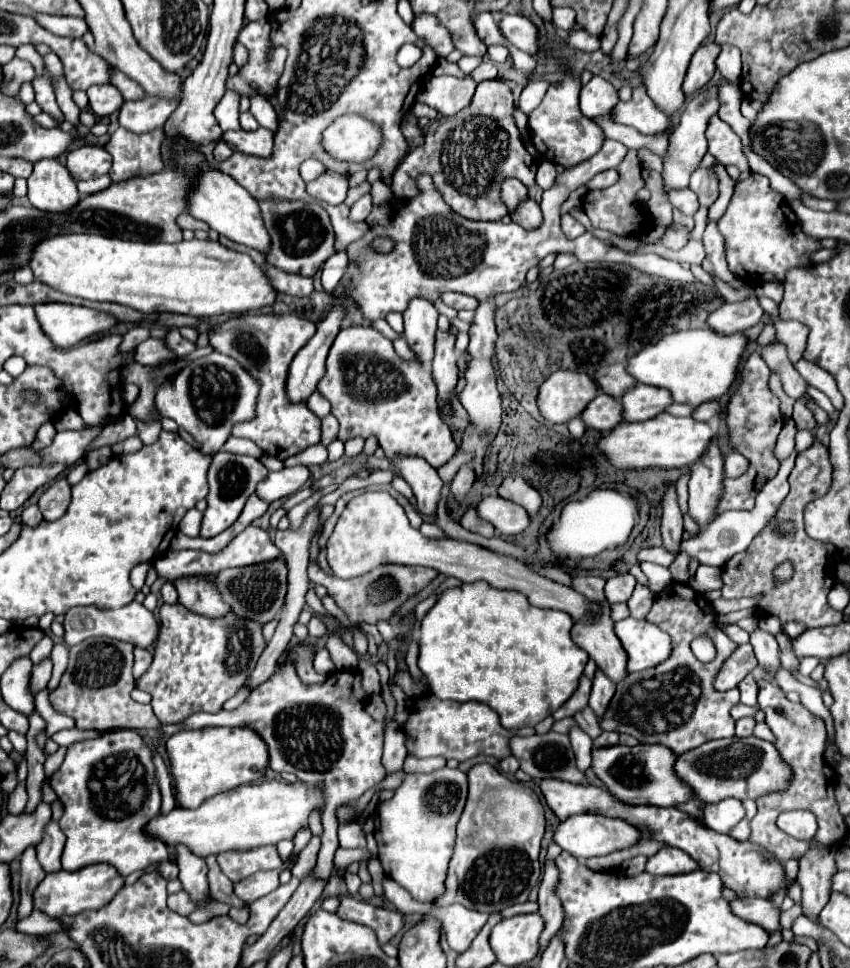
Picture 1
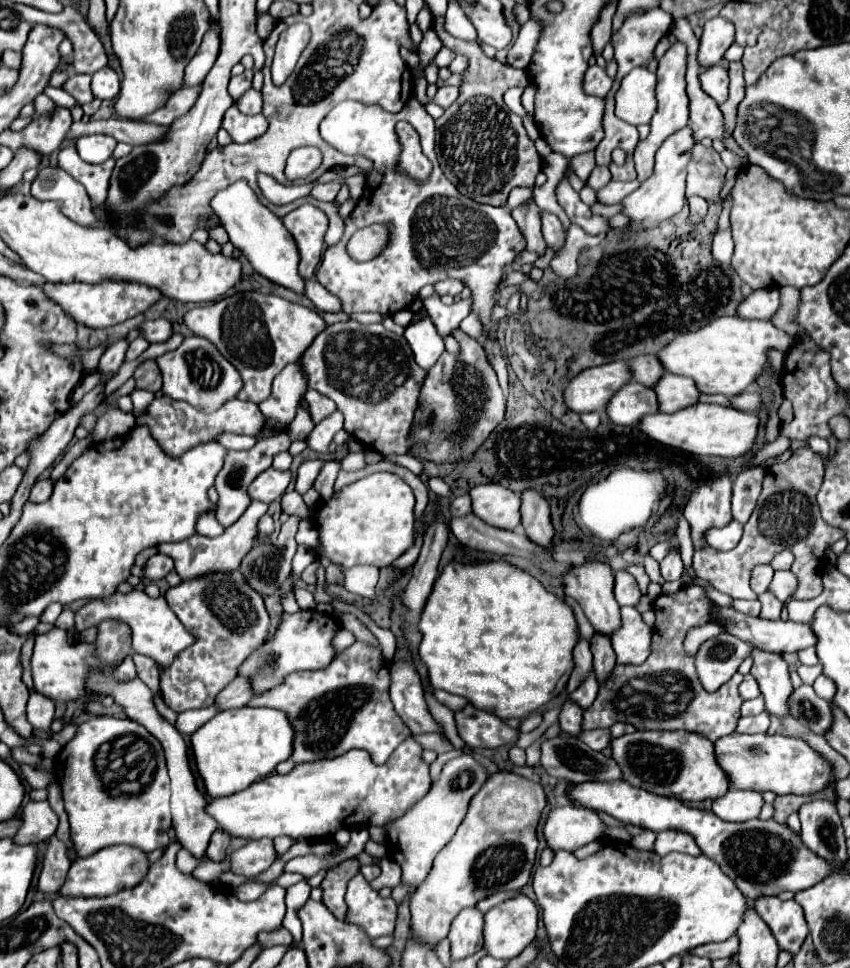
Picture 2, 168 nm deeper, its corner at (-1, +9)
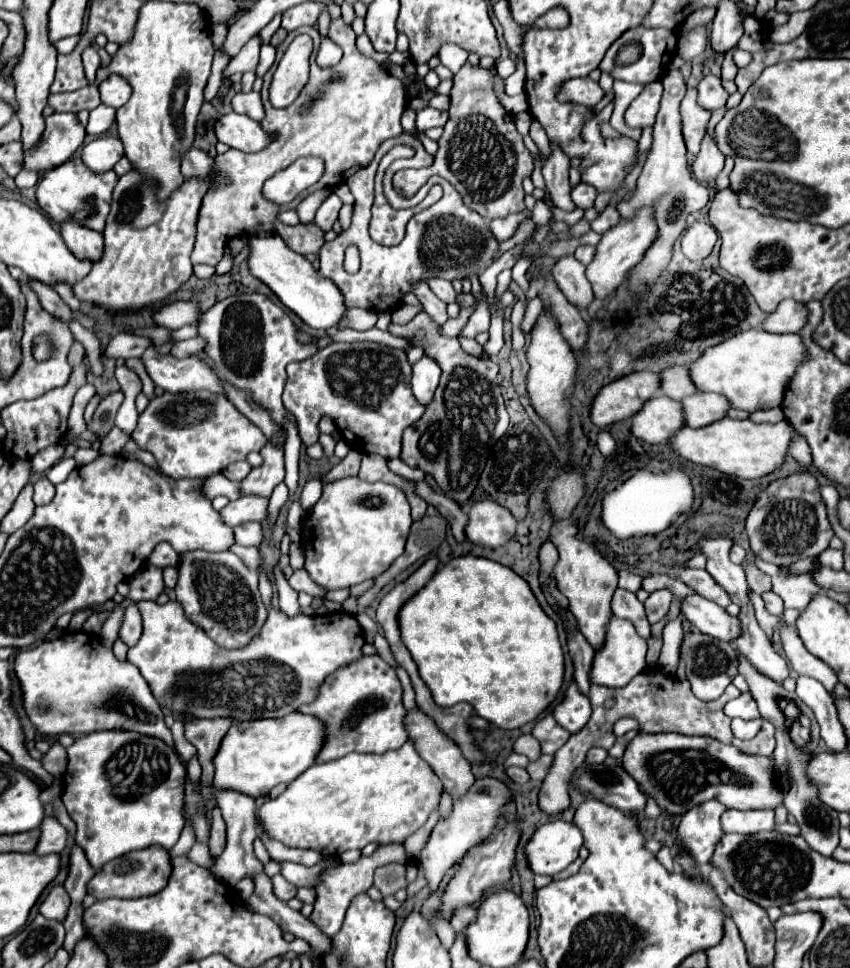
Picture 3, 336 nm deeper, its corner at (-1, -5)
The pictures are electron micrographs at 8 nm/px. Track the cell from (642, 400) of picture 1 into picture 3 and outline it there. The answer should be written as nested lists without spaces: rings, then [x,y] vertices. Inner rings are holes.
[[[695,392],[691,396],[685,396],[681,404],[683,404],[683,420],[689,428],[701,428],[715,420],[721,420],[725,418],[725,412],[729,408],[723,396],[711,392]]]

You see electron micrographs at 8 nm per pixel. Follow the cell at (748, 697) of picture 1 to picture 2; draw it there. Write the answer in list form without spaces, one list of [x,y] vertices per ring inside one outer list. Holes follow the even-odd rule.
[[[747,674],[743,678],[743,682],[739,684],[739,696],[743,700],[751,700],[751,698],[759,696],[759,686],[757,686],[757,682],[755,682],[755,678],[751,674]]]

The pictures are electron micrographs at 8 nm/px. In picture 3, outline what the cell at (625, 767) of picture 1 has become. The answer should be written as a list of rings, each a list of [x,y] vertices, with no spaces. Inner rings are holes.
[[[637,734],[623,758],[623,770],[639,784],[641,792],[647,798],[653,798],[657,806],[669,814],[683,814],[693,806],[699,806],[707,800],[717,800],[725,808],[735,810],[753,810],[753,808],[775,808],[783,800],[783,790],[775,778],[773,760],[767,756],[747,756],[735,746],[719,744],[717,740],[707,740],[703,736],[683,736],[683,734]]]

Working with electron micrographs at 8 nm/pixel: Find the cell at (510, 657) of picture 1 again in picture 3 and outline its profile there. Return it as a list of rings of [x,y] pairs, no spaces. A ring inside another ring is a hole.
[[[479,556],[453,558],[427,582],[427,588],[401,612],[403,642],[407,644],[421,678],[439,706],[469,702],[475,714],[489,724],[515,730],[533,722],[559,694],[565,674],[565,654],[557,624],[543,612],[529,584],[511,568]]]

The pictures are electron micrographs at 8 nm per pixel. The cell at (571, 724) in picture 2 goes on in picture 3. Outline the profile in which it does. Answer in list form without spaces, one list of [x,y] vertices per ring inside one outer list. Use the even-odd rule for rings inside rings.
[[[573,682],[571,688],[565,692],[565,700],[555,706],[553,716],[555,716],[557,724],[559,724],[561,728],[565,728],[569,734],[579,732],[579,730],[587,724],[587,720],[589,720],[589,716],[591,716],[589,698],[583,696],[583,694],[575,688],[575,682]]]

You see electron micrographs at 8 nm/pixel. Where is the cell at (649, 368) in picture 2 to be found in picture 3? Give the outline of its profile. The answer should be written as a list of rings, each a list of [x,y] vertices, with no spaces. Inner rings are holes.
[[[685,366],[667,368],[659,376],[661,376],[659,388],[671,400],[681,400],[683,396],[689,396],[691,392],[697,392],[695,386],[691,384],[691,378],[687,376],[687,368]]]

